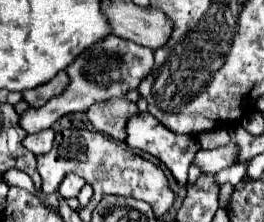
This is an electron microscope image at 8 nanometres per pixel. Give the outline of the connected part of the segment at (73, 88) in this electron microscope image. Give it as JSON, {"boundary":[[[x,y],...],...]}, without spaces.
{"boundary":[[[108,34],[106,38],[102,38],[102,42],[96,42],[94,46],[82,50],[82,54],[78,54],[78,58],[74,58],[74,62],[66,68],[70,76],[70,84],[66,86],[66,90],[50,98],[44,106],[28,108],[26,112],[22,112],[20,126],[28,134],[34,134],[34,132],[50,128],[60,116],[86,112],[96,102],[104,102],[114,96],[126,96],[130,90],[136,90],[140,86],[144,76],[152,70],[152,64],[154,64],[154,56],[150,48],[144,48],[144,46],[138,46],[136,42]]]}

